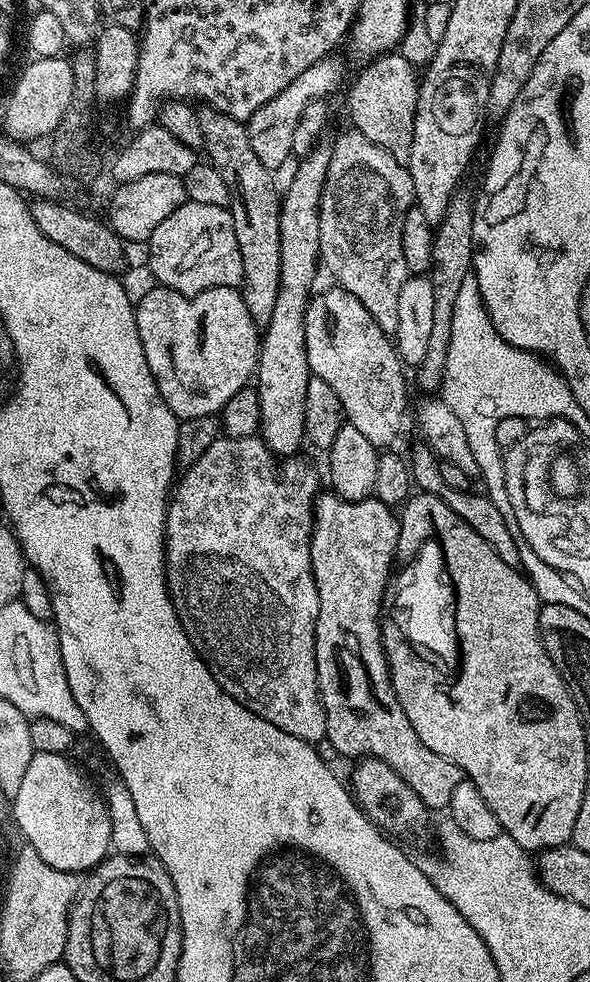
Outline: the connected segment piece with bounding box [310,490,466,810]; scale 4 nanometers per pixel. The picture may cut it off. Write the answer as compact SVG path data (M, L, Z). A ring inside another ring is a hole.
M331 490L316 497L310 558L318 590L316 669L320 700L324 703L326 714L326 738L336 753L341 757L381 760L390 766L390 770L394 770L394 774L398 774L398 778L402 778L402 782L406 782L406 786L410 786L410 790L414 790L414 794L418 794L418 798L422 798L429 810L444 810L449 807L452 793L466 777L454 762L442 758L442 754L434 754L434 750L427 748L422 738L414 734L414 726L410 726L410 718L406 718L406 710L402 710L394 694L392 673L388 671L388 655L384 653L382 609L390 588L388 575L392 572L392 562L396 556L399 524L399 515L375 498L344 500Z

